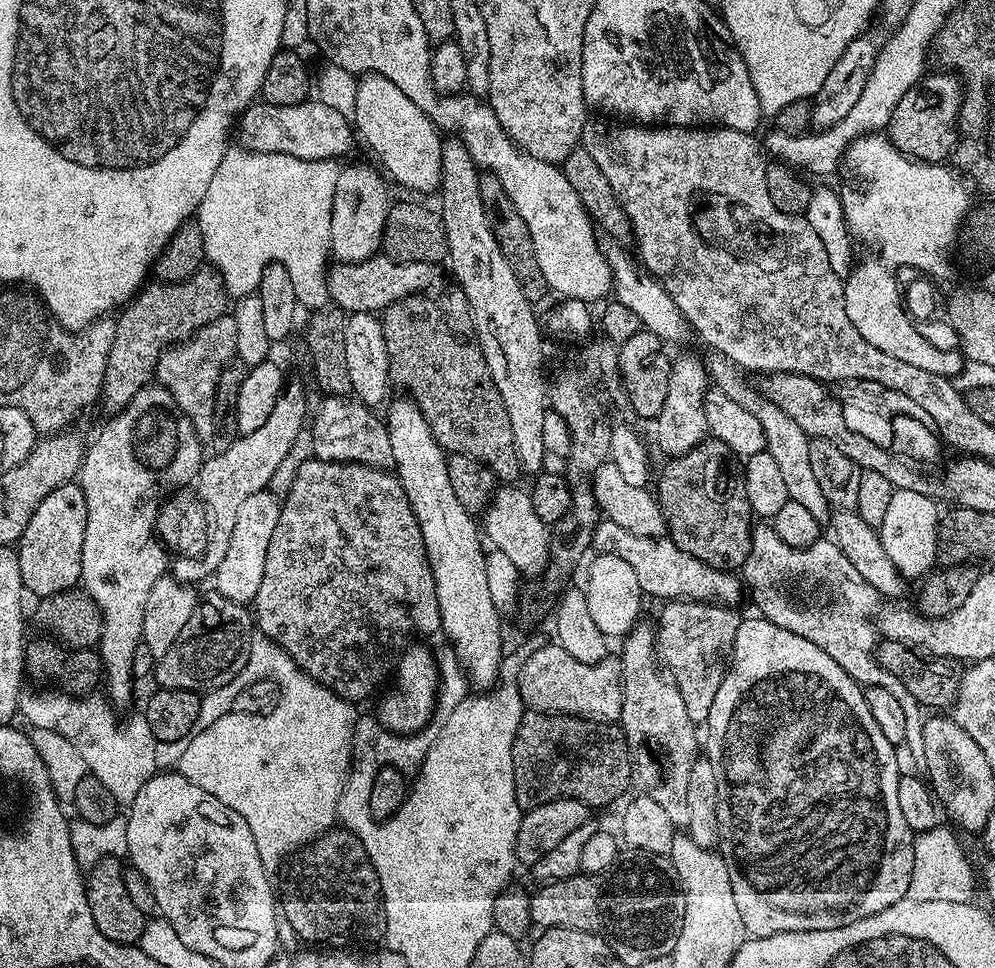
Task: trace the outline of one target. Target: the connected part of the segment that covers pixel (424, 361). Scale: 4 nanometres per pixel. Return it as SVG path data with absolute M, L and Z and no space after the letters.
M453 290L445 296L432 296L436 294L417 294L415 296L407 296L398 302L394 302L390 307L384 309L382 313L381 326L382 333L385 334L386 350L389 358L388 378L393 385L396 384L400 388L405 388L407 395L418 406L418 410L422 410L422 418L426 418L426 422L430 426L430 434L434 434L434 438L439 442L440 447L445 453L466 454L470 458L486 464L490 471L496 475L497 481L512 482L516 475L521 475L522 469L518 462L518 454L514 448L514 434L510 431L510 418L506 415L506 406L502 406L502 394L498 394L498 386L494 386L494 378L490 378L490 366L486 366L486 358L482 354L482 346L480 339L476 337L476 327L474 326L474 318L470 314L470 302L466 302L463 292Z

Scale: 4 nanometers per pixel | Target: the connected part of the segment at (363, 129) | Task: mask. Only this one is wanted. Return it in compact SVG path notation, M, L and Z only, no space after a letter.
M363 75L357 81L356 90L355 114L352 117L355 131L380 158L387 170L385 173L410 190L437 191L441 180L443 141L429 116L414 105L394 82L381 75Z

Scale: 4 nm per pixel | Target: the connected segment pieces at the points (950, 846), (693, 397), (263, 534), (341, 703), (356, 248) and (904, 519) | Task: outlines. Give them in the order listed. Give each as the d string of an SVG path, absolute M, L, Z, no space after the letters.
M933 826L914 838L914 869L907 899L918 902L962 902L963 904L973 899L974 882L976 883L975 867L972 868L956 836L958 834L951 827L948 828Z
M672 360L670 390L666 390L666 402L662 405L662 414L654 421L656 427L656 444L665 452L665 457L684 456L698 445L705 443L709 435L706 426L704 396L710 391L710 377L705 361Z
M265 490L258 494L250 494L246 503L238 509L234 535L230 538L226 558L222 558L214 573L215 591L230 598L230 602L248 606L255 601L258 586L262 582L262 570L266 570L266 550L270 547L270 534L274 534L274 526L278 526L281 503L281 497L277 493Z
M253 635L248 661L239 679L244 684L273 680L278 689L275 708L262 716L231 714L220 716L208 725L205 723L179 749L180 757L174 768L179 775L194 782L194 786L206 790L206 794L214 794L222 806L230 806L234 814L242 814L242 818L246 818L246 826L250 826L250 834L254 834L254 846L258 846L262 866L269 874L276 874L289 857L333 827L344 781L348 779L348 769L352 767L358 713L349 701L306 675L292 661L290 654L286 654L286 650L279 648L267 636Z
M352 164L349 168L341 167L338 186L334 186L334 202L330 218L332 256L339 263L362 262L381 251L390 199L388 200L388 192L384 189L385 177L380 172L379 174L364 164Z
M914 490L893 491L886 519L878 529L880 541L890 562L901 575L912 582L927 577L938 564L936 527L940 524L940 516L936 512L936 503L933 497L914 494Z

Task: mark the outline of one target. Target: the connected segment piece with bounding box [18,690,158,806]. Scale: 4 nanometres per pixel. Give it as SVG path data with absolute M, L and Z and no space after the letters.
M63 690L51 691L25 691L20 698L19 715L25 716L33 729L56 731L66 738L82 754L91 776L98 778L98 782L114 794L117 805L131 806L134 798L138 798L138 790L142 790L142 786L158 772L158 741L150 730L150 722L146 722L144 715L136 714L119 724L117 709L103 695L74 696Z

